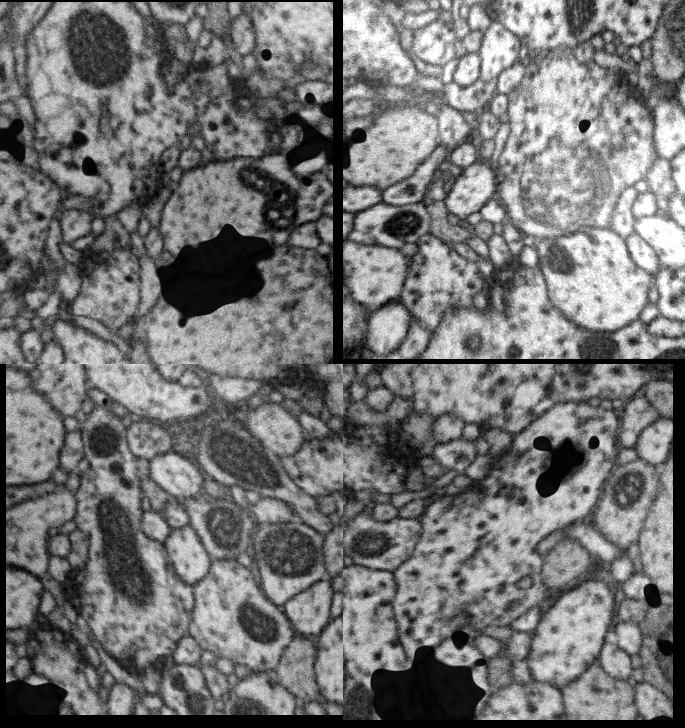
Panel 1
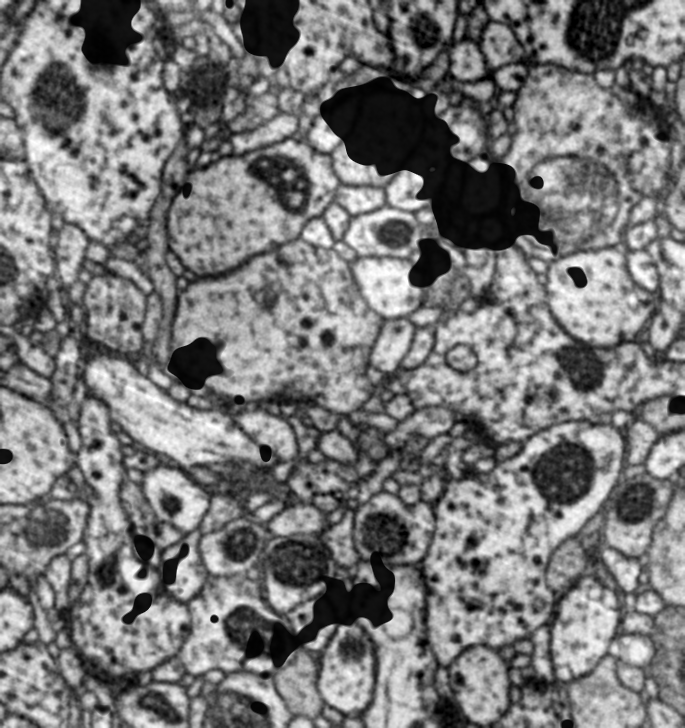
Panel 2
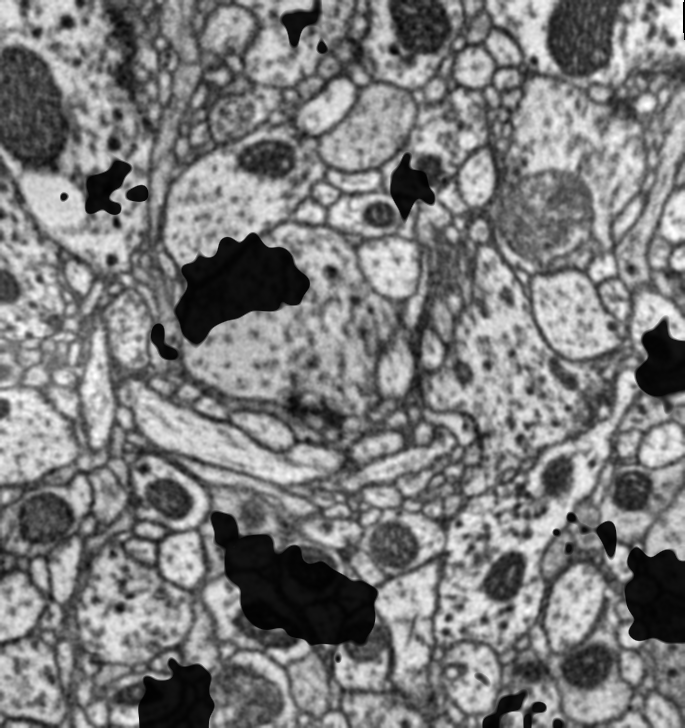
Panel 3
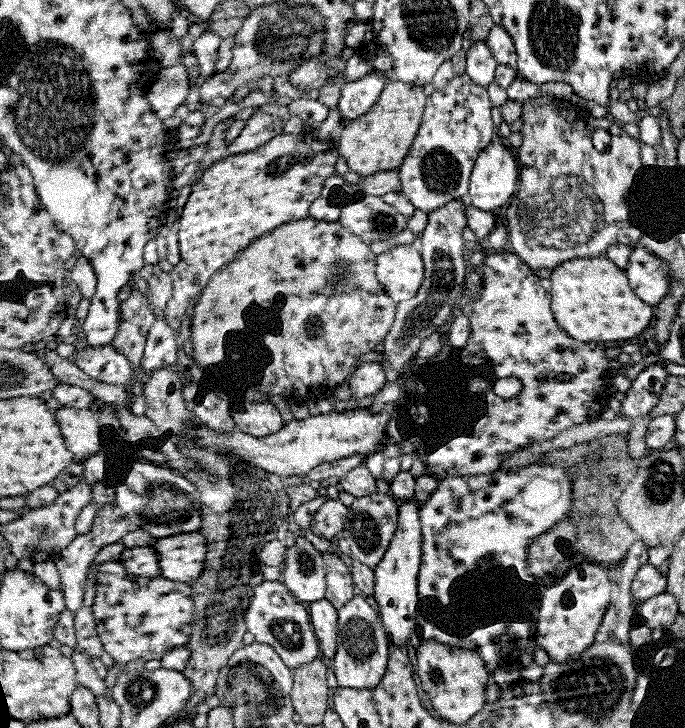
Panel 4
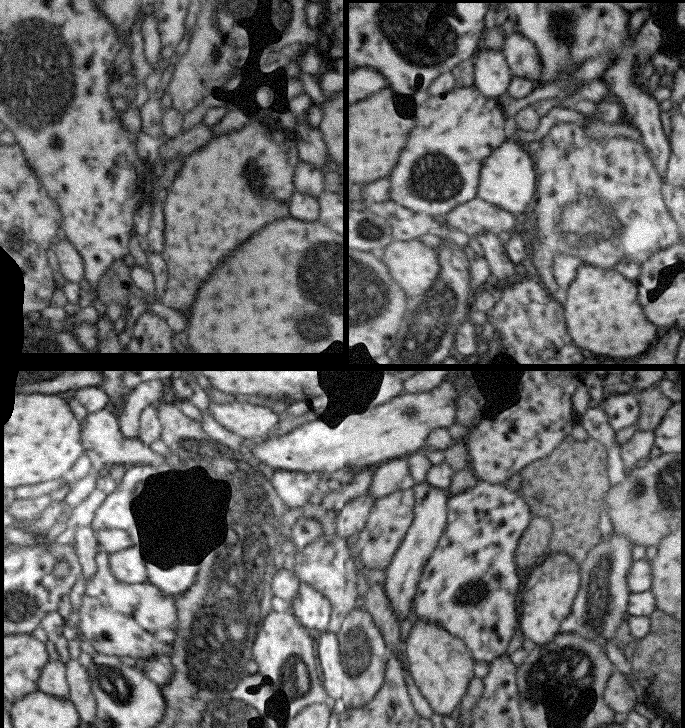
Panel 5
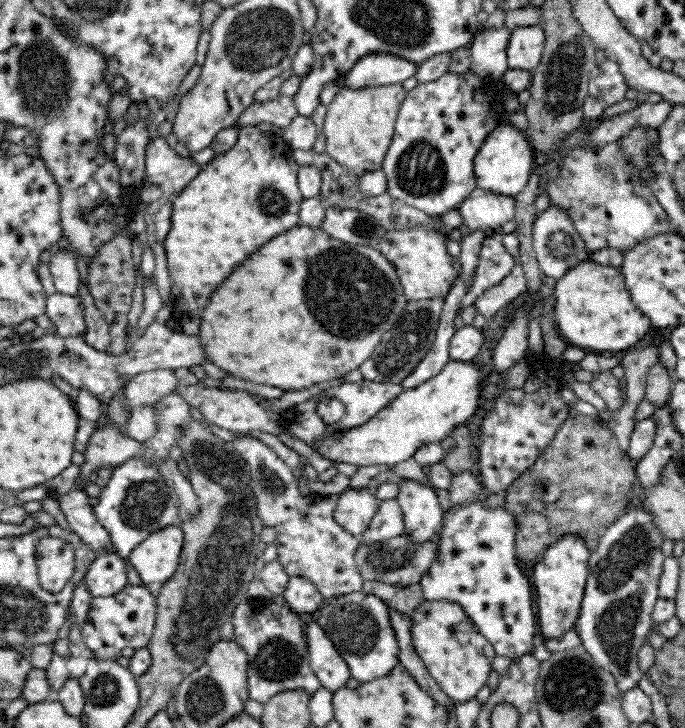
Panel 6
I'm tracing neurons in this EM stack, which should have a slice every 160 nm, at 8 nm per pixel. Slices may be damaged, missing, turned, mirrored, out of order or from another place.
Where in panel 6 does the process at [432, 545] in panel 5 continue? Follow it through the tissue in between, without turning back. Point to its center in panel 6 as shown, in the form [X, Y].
[424, 518]

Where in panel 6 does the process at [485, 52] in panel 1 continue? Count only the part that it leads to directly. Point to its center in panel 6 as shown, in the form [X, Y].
[525, 46]

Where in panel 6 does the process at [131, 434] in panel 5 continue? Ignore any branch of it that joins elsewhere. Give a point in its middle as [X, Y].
[147, 388]

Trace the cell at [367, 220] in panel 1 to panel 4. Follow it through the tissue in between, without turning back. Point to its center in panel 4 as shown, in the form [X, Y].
[370, 217]

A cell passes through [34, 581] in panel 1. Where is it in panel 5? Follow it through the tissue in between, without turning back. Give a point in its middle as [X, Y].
[18, 568]

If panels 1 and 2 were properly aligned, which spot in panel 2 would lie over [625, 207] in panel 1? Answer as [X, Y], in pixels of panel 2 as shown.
[631, 225]

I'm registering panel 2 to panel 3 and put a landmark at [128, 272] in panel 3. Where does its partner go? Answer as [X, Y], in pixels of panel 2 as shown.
[124, 257]

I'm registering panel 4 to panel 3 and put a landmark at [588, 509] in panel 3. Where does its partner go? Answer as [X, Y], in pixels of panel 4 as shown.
[606, 506]

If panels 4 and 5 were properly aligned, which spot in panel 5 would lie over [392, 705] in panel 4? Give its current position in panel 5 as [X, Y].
[388, 716]

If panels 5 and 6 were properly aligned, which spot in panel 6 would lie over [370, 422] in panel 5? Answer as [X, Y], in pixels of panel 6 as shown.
[362, 427]

